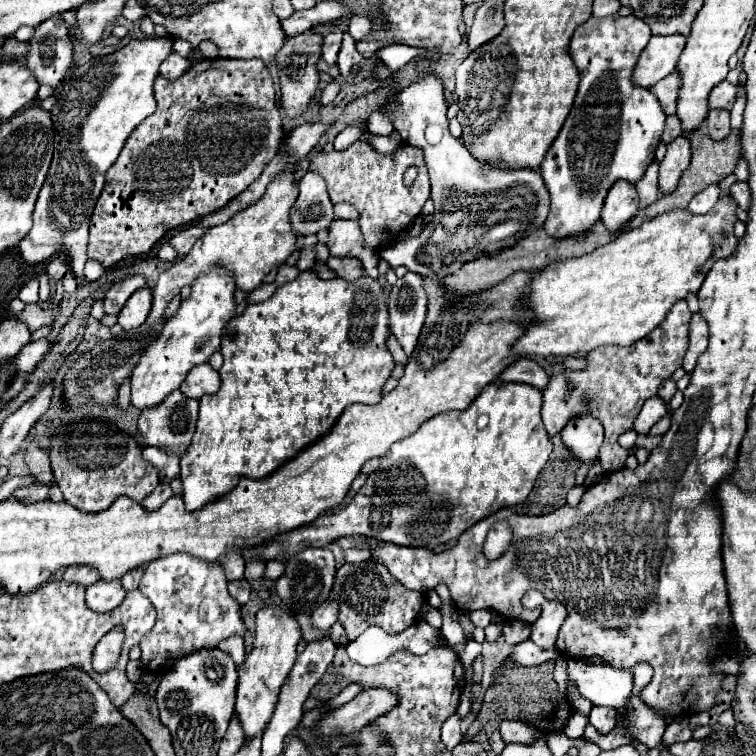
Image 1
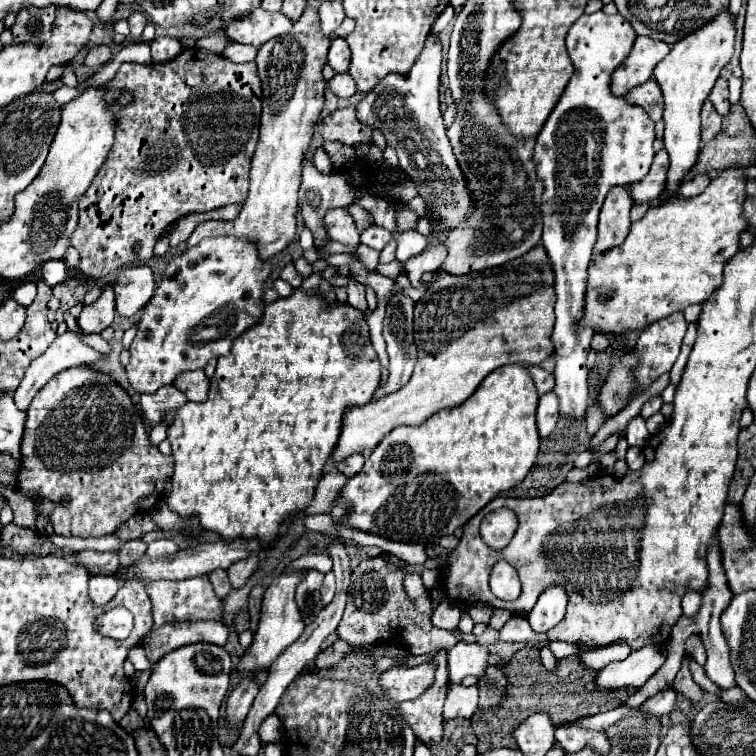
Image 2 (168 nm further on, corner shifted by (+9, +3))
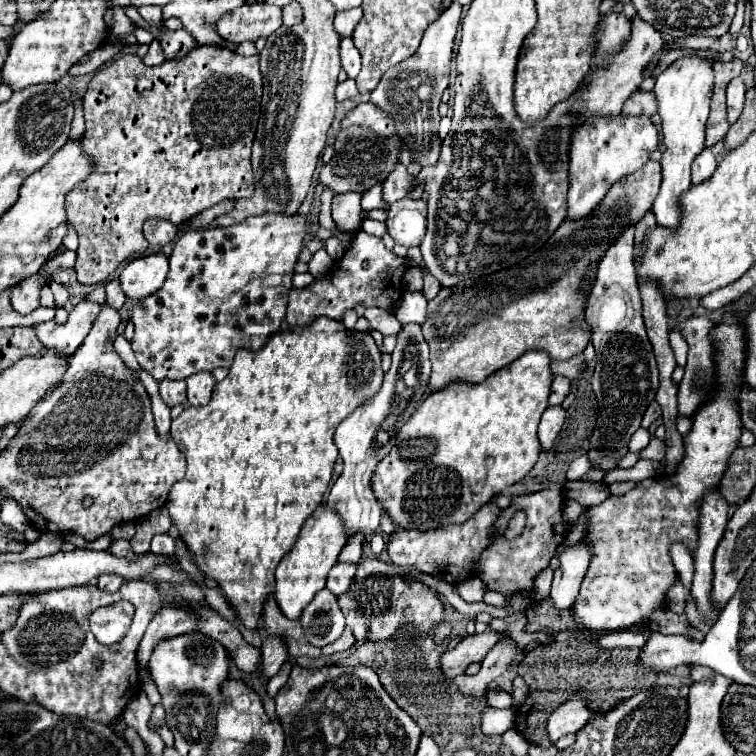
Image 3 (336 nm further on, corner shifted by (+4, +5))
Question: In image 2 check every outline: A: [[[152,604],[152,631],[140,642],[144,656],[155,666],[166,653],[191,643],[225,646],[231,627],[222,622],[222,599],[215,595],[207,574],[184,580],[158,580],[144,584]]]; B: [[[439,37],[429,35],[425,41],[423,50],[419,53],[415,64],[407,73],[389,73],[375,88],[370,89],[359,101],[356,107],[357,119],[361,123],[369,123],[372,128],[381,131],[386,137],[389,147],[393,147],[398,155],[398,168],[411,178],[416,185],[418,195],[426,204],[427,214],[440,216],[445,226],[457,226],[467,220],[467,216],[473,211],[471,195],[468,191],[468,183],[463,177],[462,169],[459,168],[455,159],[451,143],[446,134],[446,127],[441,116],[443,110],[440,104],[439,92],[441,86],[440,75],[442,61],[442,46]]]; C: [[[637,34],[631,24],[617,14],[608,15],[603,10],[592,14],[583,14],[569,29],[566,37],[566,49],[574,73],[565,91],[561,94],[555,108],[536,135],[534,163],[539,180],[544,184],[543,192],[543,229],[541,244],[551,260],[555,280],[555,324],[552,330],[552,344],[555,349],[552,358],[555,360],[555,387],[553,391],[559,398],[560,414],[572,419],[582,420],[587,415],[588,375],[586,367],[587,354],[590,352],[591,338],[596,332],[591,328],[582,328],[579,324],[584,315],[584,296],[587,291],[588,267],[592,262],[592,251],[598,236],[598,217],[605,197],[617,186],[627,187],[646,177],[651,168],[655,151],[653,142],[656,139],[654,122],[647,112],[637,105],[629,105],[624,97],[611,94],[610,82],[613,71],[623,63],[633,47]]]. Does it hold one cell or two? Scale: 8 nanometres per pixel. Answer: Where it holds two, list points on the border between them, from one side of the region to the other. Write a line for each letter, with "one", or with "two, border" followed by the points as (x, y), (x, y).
A: two, border (221, 621), (215, 619), (179, 620), (163, 624), (152, 631)
B: one
C: one

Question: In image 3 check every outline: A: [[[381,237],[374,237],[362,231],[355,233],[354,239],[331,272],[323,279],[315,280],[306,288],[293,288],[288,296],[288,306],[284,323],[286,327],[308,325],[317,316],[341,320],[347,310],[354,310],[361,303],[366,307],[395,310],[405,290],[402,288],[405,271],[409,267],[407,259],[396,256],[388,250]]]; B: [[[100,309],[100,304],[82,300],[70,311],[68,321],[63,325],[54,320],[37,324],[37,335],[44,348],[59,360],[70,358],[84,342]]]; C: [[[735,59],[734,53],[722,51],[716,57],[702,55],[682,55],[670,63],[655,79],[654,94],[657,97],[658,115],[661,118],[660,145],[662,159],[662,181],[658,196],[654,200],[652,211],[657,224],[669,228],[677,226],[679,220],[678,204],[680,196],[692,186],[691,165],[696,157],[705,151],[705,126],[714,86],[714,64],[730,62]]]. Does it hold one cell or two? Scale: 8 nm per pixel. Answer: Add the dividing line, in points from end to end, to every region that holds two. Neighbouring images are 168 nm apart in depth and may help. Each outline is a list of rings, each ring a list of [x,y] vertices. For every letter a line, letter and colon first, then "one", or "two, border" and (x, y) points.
A: one
B: one
C: one

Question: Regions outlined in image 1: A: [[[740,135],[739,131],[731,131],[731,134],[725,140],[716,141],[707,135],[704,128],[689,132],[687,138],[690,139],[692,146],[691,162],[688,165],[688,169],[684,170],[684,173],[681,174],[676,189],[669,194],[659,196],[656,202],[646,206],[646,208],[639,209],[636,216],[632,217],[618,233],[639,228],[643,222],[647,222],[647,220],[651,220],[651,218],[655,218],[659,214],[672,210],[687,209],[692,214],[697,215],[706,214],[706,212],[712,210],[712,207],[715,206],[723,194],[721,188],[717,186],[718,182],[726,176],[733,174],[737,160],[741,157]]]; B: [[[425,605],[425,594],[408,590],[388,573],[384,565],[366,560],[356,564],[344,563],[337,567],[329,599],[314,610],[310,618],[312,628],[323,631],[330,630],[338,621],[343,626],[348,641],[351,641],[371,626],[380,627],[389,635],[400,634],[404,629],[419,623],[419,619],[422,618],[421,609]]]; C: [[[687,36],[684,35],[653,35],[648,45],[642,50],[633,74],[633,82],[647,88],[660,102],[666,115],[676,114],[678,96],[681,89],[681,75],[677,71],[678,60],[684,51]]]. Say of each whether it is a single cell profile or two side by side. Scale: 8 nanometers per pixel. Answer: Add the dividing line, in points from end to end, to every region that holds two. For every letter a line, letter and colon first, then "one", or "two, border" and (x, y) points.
A: two, border (716, 185), (708, 185), (699, 191), (690, 200), (687, 209)
B: two, border (329, 599), (333, 597), (338, 604), (337, 620)
C: two, border (677, 71), (665, 75), (649, 89)

